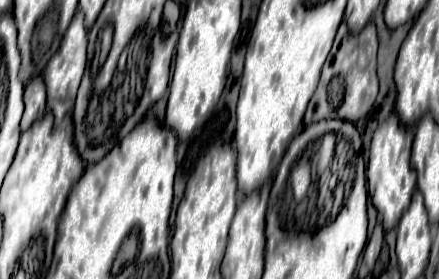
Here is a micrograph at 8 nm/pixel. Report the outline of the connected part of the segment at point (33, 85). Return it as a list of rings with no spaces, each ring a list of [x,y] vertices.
[[[33,75],[25,85],[25,113],[21,119],[21,129],[29,127],[45,111],[45,81],[41,75]]]

